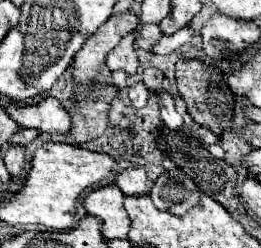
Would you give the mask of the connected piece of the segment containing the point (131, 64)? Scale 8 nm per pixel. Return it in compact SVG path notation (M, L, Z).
M135 28L127 36L123 36L121 42L107 54L109 70L123 68L127 74L135 74L137 72L137 68L139 68L137 50L135 50L135 38L137 36L139 36L139 28Z

